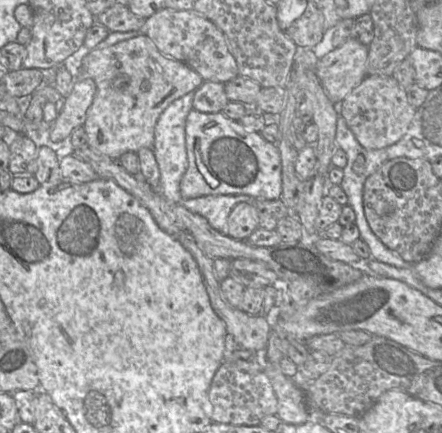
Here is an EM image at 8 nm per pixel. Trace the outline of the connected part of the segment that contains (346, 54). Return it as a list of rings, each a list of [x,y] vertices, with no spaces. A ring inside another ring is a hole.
[[[354,37],[333,49],[320,50],[316,75],[329,100],[339,105],[367,76],[368,47]]]

